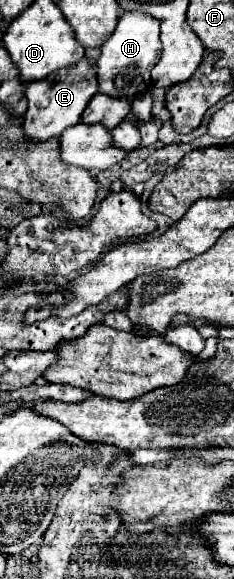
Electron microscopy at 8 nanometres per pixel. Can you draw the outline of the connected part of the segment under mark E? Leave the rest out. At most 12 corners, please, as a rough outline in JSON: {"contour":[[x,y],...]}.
{"contour":[[85,58],[25,90],[23,136],[61,136],[97,94]]}

